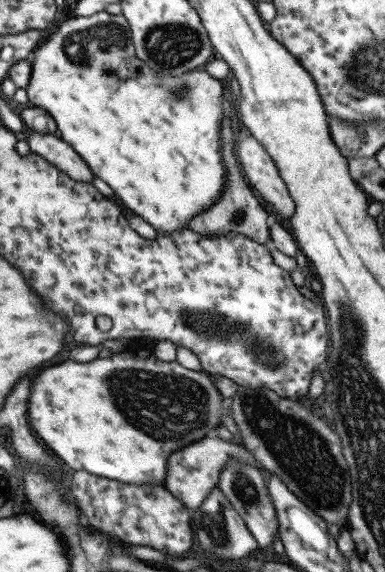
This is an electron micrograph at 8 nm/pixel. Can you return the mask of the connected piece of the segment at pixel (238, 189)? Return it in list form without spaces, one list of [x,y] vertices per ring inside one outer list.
[[[229,115],[223,119],[224,124],[221,127],[221,142],[223,142],[223,164],[226,167],[225,189],[221,193],[221,197],[209,206],[205,211],[197,214],[188,221],[188,227],[194,232],[201,234],[206,238],[214,238],[215,236],[224,236],[228,233],[238,233],[246,235],[257,243],[264,244],[270,239],[270,231],[267,225],[267,218],[270,212],[263,207],[263,203],[257,194],[251,188],[237,163],[235,157],[235,139],[233,139],[233,131],[229,126]]]

